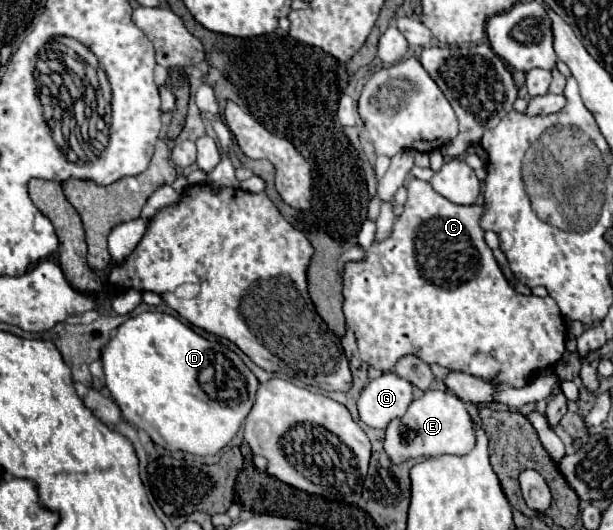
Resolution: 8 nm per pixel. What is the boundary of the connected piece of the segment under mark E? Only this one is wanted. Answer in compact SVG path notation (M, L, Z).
M427 391L409 405L409 411L401 419L393 419L393 423L385 429L385 451L393 463L401 463L411 457L435 457L445 453L465 455L473 447L473 419L465 403L451 391Z

